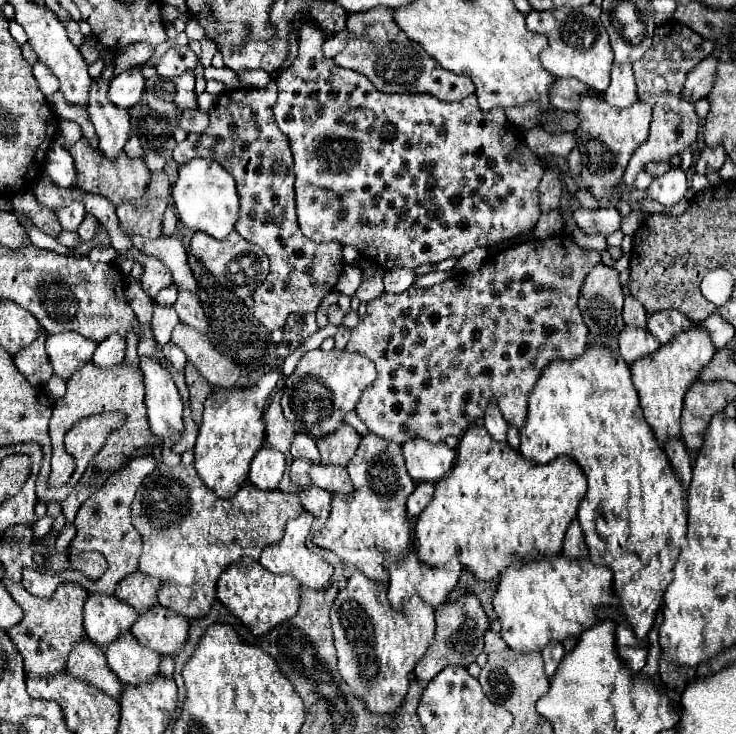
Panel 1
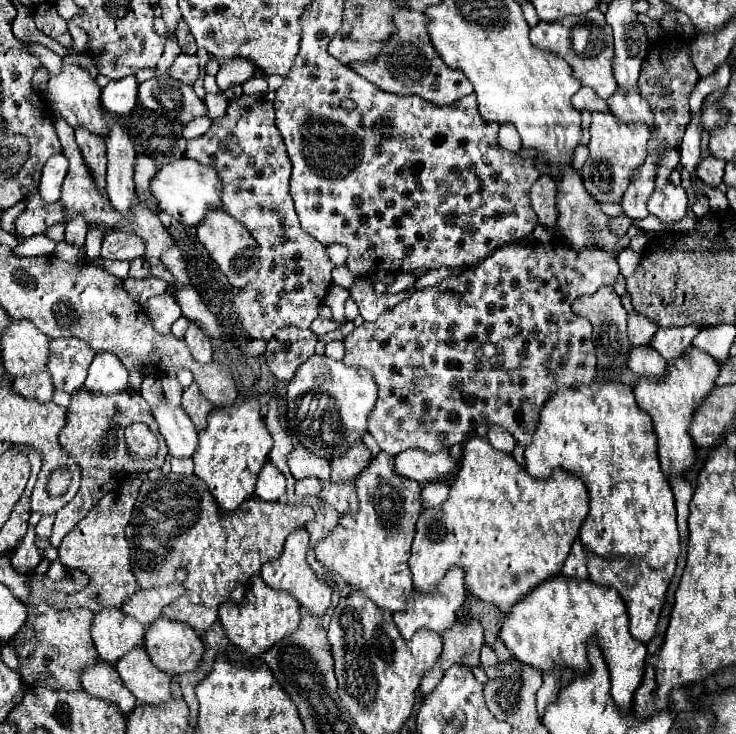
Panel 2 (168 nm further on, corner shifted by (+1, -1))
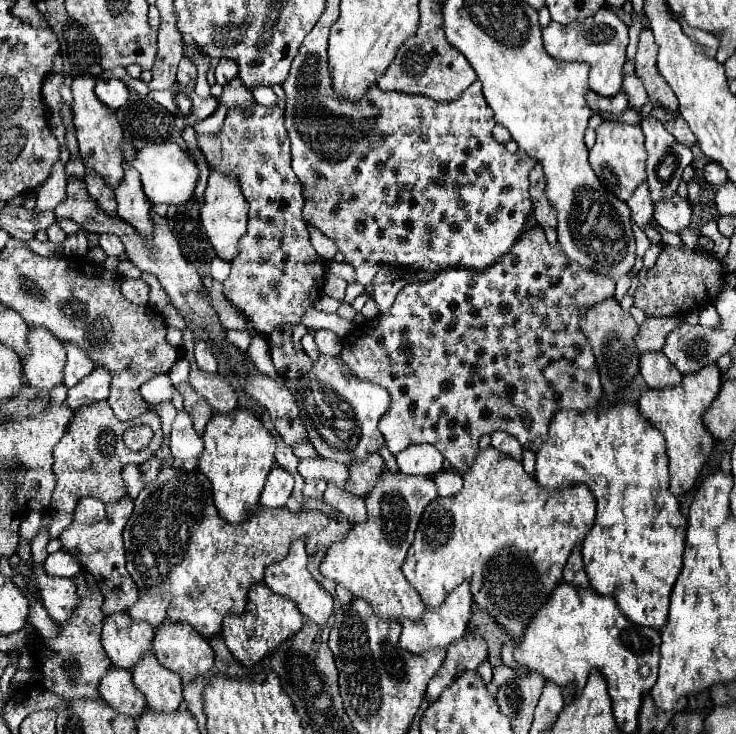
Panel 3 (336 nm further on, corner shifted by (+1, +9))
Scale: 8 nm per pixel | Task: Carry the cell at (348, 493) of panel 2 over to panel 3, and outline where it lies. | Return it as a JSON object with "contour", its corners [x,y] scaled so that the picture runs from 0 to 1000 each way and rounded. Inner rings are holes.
{"contour":[[[452,658],[444,661],[442,685],[447,685],[458,699],[463,699],[474,713],[496,713],[499,710],[496,683],[471,669],[458,666]]]}

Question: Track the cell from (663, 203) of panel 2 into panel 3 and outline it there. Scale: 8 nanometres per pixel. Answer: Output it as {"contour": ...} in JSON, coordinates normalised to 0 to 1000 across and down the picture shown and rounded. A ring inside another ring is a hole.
{"contour":[[[917,266],[912,274],[895,274],[890,279],[887,296],[901,312],[923,320],[939,304],[939,279],[936,274]]]}

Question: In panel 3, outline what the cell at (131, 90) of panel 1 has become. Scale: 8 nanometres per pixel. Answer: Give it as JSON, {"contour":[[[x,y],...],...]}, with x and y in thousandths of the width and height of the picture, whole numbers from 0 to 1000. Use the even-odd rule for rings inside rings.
{"contour":[[[154,105],[151,108],[135,108],[129,116],[129,129],[143,146],[159,151],[162,146],[167,146],[173,140],[175,121],[164,108],[154,108]]]}

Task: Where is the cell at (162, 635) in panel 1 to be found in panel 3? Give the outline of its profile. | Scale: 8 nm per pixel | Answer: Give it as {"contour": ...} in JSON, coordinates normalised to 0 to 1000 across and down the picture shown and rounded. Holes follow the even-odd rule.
{"contour":[[[224,846],[211,862],[208,890],[221,909],[246,920],[246,925],[268,925],[289,909],[284,873],[254,849]]]}

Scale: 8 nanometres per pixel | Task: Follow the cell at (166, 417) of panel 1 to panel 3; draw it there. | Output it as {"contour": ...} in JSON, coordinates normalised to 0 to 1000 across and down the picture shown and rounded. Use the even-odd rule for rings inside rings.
{"contour":[[[254,560],[240,563],[232,584],[232,620],[243,628],[270,625],[276,617],[276,601],[262,584],[262,574]]]}

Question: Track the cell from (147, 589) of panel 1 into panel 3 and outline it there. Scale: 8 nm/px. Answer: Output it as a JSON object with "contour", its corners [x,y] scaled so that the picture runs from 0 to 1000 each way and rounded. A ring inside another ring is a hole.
{"contour":[[[189,811],[186,822],[173,832],[181,846],[197,846],[205,854],[216,854],[227,846],[227,827],[230,827],[230,813],[219,811]]]}

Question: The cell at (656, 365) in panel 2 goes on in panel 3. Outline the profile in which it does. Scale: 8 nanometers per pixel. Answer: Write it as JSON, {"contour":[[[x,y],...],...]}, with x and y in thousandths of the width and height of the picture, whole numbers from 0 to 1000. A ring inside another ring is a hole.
{"contour":[[[876,481],[868,492],[871,511],[876,522],[887,530],[904,530],[925,522],[925,508],[920,508],[917,497],[901,481]]]}

